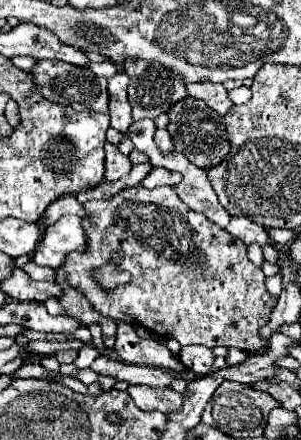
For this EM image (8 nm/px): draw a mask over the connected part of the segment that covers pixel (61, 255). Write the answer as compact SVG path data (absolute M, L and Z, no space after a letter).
M64 215L44 231L44 237L32 257L36 265L48 265L52 269L64 265L70 253L84 253L88 249L88 235L82 225L82 217Z

